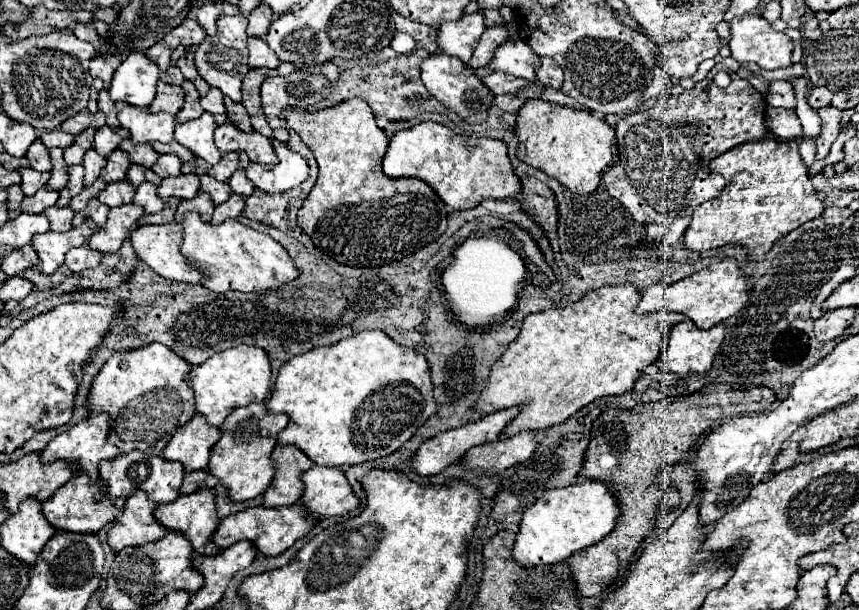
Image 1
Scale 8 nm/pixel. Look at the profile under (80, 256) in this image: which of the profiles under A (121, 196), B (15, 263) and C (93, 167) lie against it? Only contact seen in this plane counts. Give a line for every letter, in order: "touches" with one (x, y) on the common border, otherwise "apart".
A: apart
B: apart
C: apart

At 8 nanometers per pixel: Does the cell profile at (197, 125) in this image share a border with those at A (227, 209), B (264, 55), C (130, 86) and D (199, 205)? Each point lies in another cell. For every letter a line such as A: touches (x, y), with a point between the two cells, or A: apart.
A: apart
B: apart
C: apart
D: apart

